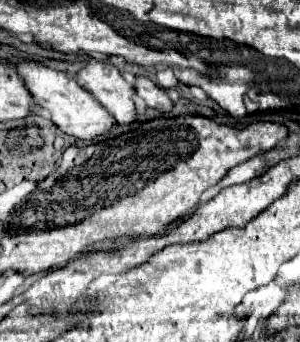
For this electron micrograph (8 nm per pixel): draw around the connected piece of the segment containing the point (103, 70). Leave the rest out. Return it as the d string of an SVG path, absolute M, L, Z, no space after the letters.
M87 61L77 73L77 81L117 119L117 123L133 123L137 119L131 95L135 93L117 67L103 61Z

